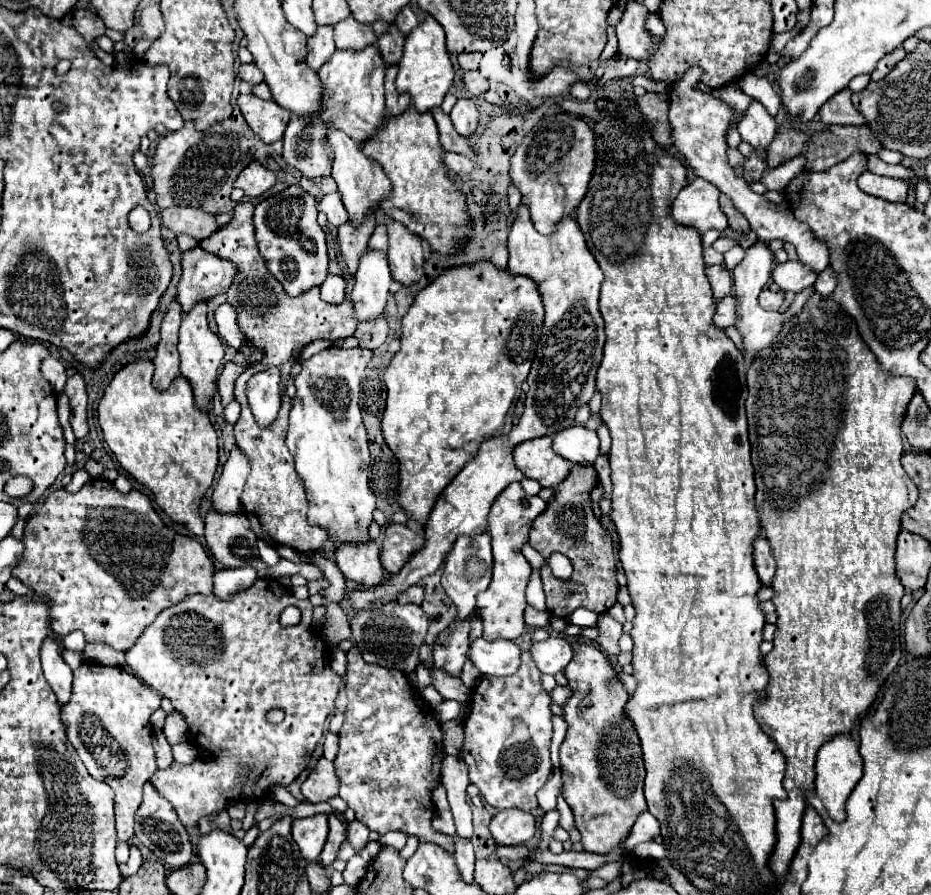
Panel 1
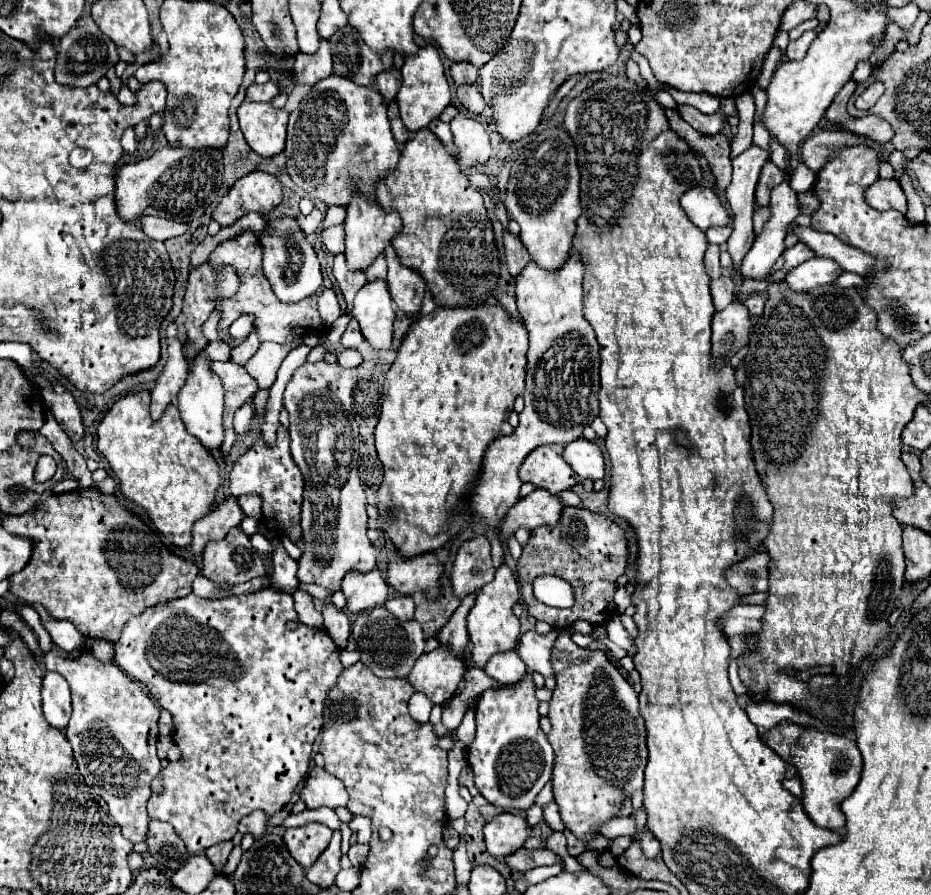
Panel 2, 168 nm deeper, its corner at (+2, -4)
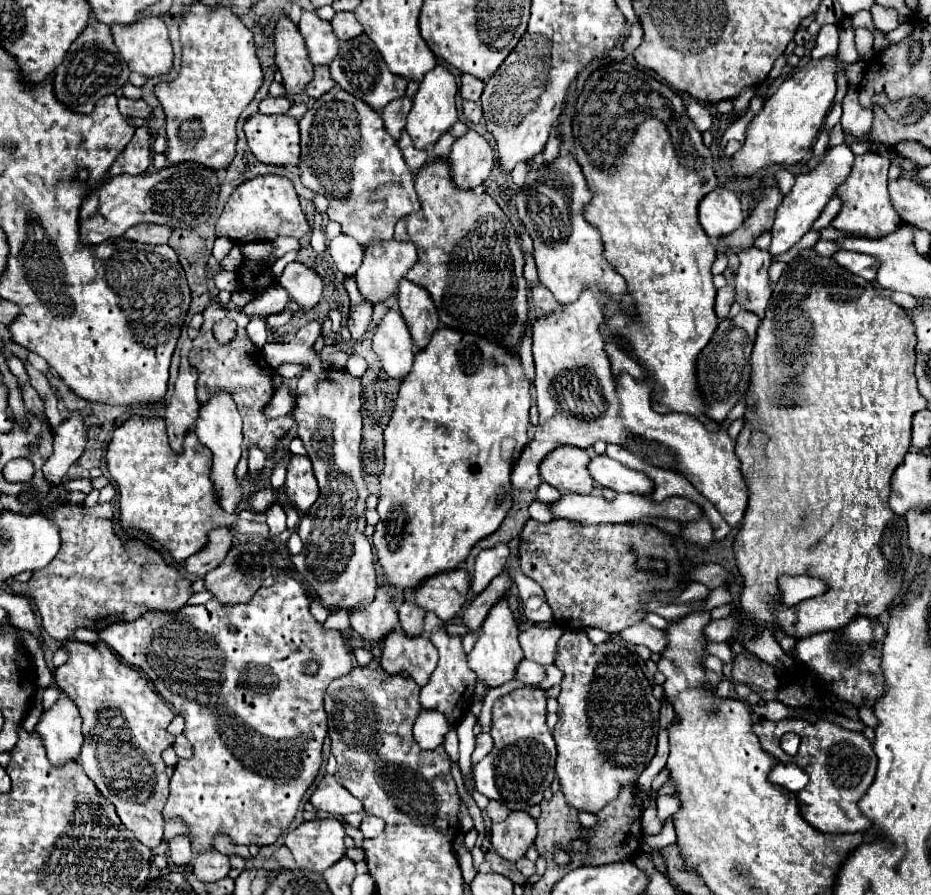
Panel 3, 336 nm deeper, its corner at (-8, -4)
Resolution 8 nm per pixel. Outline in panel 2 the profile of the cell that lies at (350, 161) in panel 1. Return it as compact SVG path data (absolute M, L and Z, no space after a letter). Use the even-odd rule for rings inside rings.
M355 195L351 201L351 207L347 209L345 217L345 257L347 257L347 267L351 271L365 271L383 251L385 247L393 241L393 237L403 229L403 221L397 213L387 213L373 201L367 201L367 197Z

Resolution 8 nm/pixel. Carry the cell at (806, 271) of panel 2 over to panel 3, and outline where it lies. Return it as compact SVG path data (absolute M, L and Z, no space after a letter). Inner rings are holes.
M837 251L833 255L833 259L837 261L837 265L841 265L843 269L847 269L853 275L859 275L867 281L875 281L875 273L877 273L877 263L873 257L863 255L863 253L851 253L851 251Z

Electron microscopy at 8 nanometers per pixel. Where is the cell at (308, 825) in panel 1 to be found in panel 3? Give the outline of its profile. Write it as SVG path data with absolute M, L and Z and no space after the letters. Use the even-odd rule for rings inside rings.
M335 817L313 819L285 835L285 845L295 857L297 867L323 873L345 855L345 829Z

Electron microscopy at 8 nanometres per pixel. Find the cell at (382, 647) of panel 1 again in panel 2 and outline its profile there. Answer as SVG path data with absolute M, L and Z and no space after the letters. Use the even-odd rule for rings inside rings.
M385 607L357 615L353 623L353 639L357 643L357 651L361 653L361 661L369 665L377 677L409 677L425 647L421 625L417 621L397 621L397 617L393 617Z

